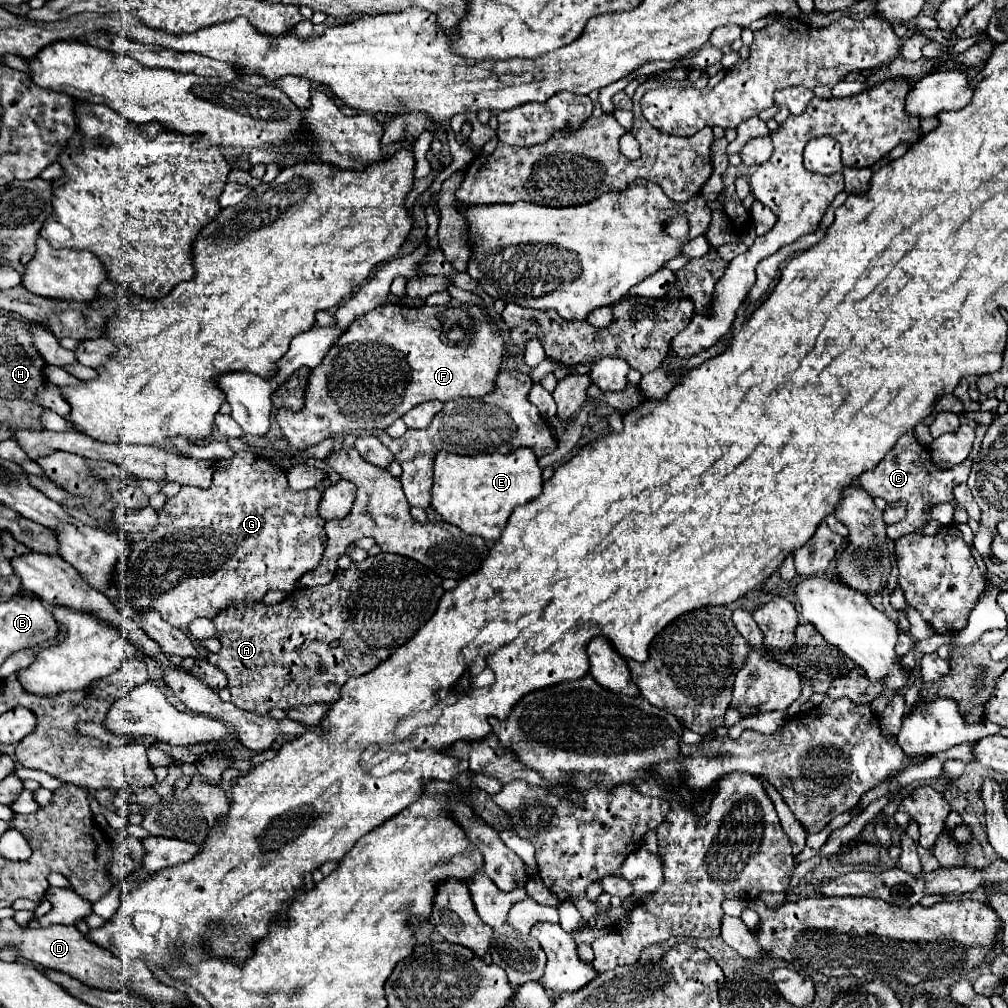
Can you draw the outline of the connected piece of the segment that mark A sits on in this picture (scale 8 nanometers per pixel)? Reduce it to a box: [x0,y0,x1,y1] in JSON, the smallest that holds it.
[207,553,441,715]

